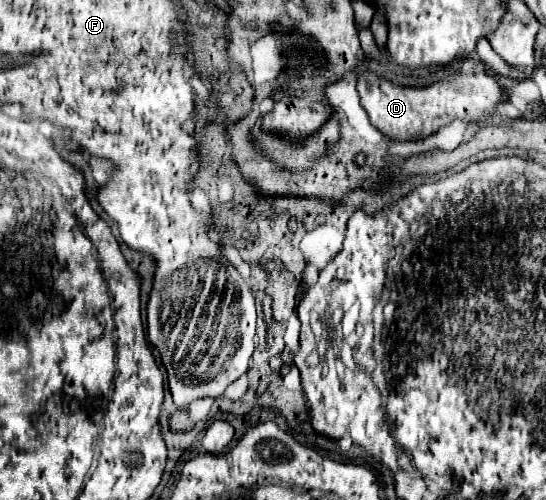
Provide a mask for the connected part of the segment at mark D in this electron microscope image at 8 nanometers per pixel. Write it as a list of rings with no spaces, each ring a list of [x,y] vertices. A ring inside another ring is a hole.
[[[361,70],[357,74],[357,90],[361,96],[361,106],[367,112],[371,124],[387,138],[387,140],[407,140],[421,142],[433,134],[437,134],[443,126],[453,120],[469,120],[481,122],[491,116],[499,104],[509,102],[509,90],[505,90],[493,76],[475,74],[475,76],[453,76],[443,82],[437,82],[429,88],[409,88],[391,84],[383,77]]]

